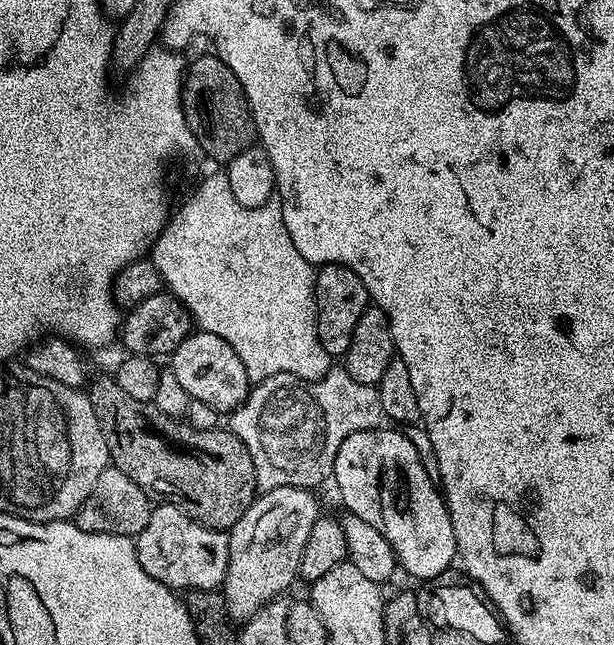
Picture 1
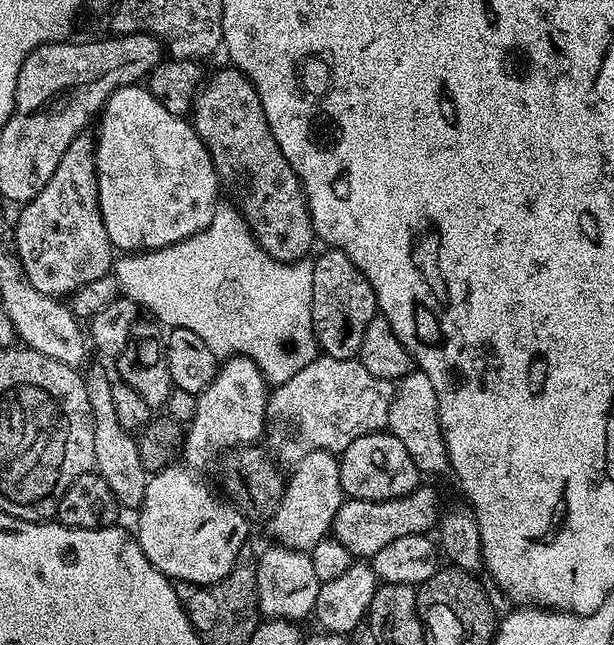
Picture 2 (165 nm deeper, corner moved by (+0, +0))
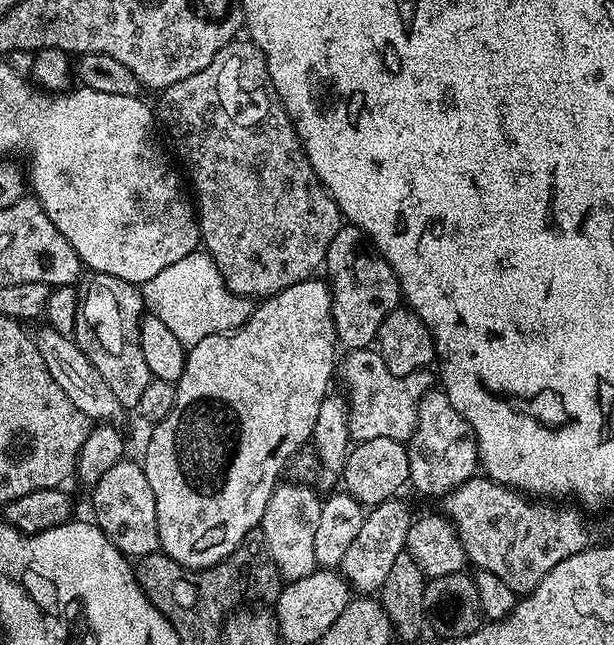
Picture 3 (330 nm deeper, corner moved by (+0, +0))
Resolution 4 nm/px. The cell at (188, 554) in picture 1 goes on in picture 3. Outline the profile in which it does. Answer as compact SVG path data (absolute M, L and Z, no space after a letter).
M313 278L298 282L294 286L286 286L286 290L261 299L253 307L247 322L235 332L210 334L210 338L202 338L202 342L187 349L188 361L182 378L175 385L174 410L170 410L167 418L151 429L152 437L144 448L144 460L142 459L146 478L150 478L150 487L154 489L154 506L158 506L161 552L174 558L174 562L178 562L184 568L209 568L226 559L247 536L253 535L259 529L260 519L262 514L266 514L266 506L270 502L272 491L285 475L288 464L292 461L292 455L311 441L314 422L318 422L318 409L322 407L325 396L330 392L328 383L331 382L332 375L335 372L337 375L338 372L336 348L338 349L338 341L332 317L332 290L323 279Z

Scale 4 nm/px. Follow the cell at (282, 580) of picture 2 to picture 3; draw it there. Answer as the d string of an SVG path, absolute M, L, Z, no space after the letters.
M277 483L266 506L266 514L262 514L260 519L259 531L264 545L285 581L306 578L306 574L316 571L318 567L314 558L314 534L318 530L322 500L321 497L316 497L316 490L306 484Z

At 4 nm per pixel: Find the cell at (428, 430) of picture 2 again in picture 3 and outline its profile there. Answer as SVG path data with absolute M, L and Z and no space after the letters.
M430 390L420 399L416 429L406 447L408 479L411 487L416 487L424 496L443 498L462 486L471 476L477 475L480 451L476 445L476 436L466 418L454 410L443 390Z

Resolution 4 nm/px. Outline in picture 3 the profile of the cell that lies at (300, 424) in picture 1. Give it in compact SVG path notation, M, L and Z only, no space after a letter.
M371 347L357 348L347 353L348 357L342 360L342 376L344 372L344 384L352 391L350 395L350 415L348 417L348 429L352 435L353 441L359 442L369 440L370 438L390 438L407 442L411 440L416 423L418 422L418 406L420 399L426 395L433 387L434 376L431 371L421 370L411 372L405 376L395 376L390 374L390 370L386 366L386 362L382 362L379 351L373 350Z

